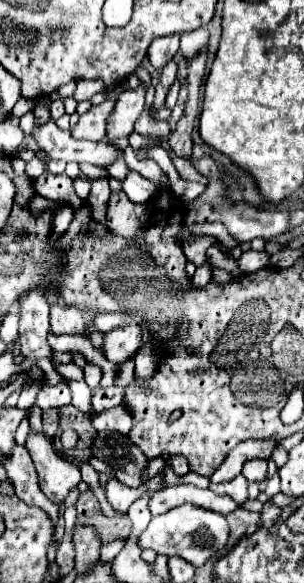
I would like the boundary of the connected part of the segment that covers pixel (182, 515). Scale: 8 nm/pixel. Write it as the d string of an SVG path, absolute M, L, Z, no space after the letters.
M180 505L170 509L164 515L152 517L148 529L140 535L138 547L140 549L154 549L166 557L182 557L184 561L200 567L206 559L214 553L220 553L228 541L228 523L226 517L220 513L210 513L198 505Z

